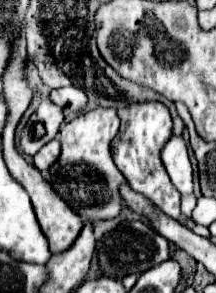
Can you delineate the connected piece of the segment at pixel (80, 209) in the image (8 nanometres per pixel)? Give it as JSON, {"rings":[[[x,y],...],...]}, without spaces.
{"rings":[[[96,107],[92,111],[80,113],[76,119],[66,123],[64,129],[60,129],[62,155],[48,171],[44,171],[46,179],[54,183],[54,189],[62,195],[62,199],[66,199],[66,203],[70,203],[76,213],[90,221],[112,219],[124,207],[122,197],[118,195],[118,187],[126,183],[126,179],[122,179],[120,171],[114,167],[110,155],[110,141],[116,137],[118,127],[120,119],[116,109]]]}

